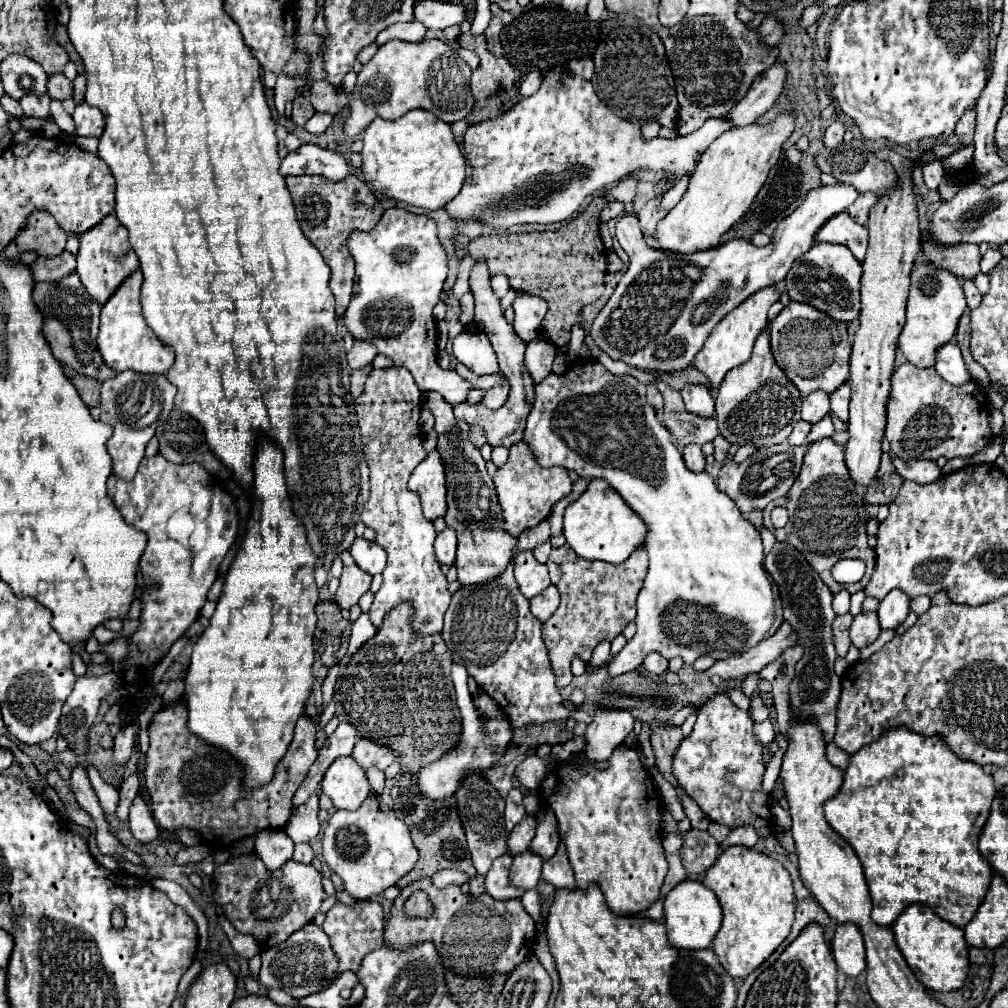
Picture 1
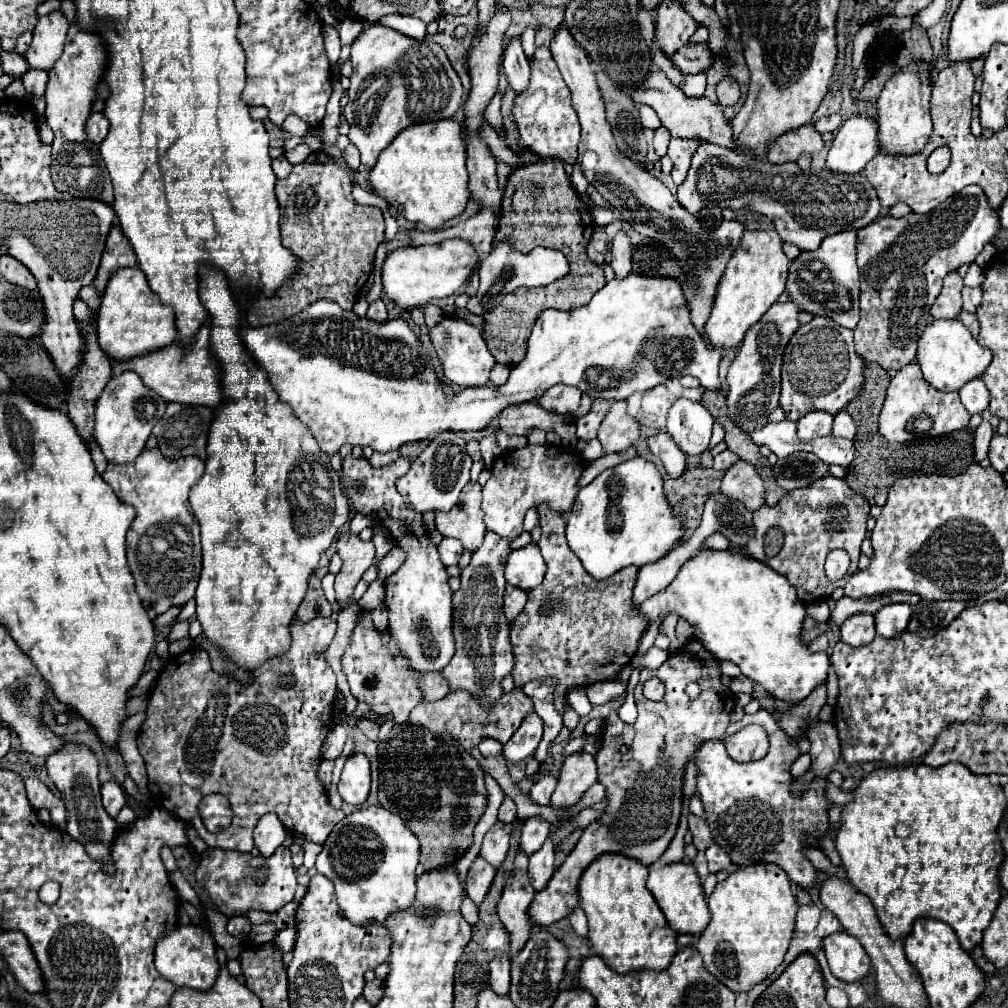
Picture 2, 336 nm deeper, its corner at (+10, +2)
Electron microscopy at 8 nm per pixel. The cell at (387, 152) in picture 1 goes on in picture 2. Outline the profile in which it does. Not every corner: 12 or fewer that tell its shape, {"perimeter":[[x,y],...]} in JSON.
{"perimeter":[[456,120],[402,130],[368,172],[410,222],[440,228],[470,192]]}

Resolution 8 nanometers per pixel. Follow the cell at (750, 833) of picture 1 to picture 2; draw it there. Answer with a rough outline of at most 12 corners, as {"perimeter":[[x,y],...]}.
{"perimeter":[[712,844],[706,850],[710,872],[728,870],[728,852]]}

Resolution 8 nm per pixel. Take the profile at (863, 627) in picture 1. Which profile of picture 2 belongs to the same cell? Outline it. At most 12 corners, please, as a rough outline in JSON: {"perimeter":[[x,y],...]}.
{"perimeter":[[856,614],[842,624],[850,646],[870,644],[876,636],[874,616]]}

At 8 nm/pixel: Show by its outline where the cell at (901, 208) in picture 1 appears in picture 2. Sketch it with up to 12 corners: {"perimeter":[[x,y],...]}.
{"perimeter":[[910,64],[878,96],[878,150],[918,154],[930,134],[930,66]]}

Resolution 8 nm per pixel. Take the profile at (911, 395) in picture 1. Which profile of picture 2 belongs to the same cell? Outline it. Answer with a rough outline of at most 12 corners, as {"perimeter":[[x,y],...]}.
{"perimeter":[[916,362],[890,380],[880,410],[888,442],[966,428],[958,392],[930,386]]}

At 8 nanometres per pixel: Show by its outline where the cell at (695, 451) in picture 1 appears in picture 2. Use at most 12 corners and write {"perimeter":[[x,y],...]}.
{"perimeter":[[668,432],[650,436],[652,454],[668,474],[678,478],[686,470],[686,454]]}

